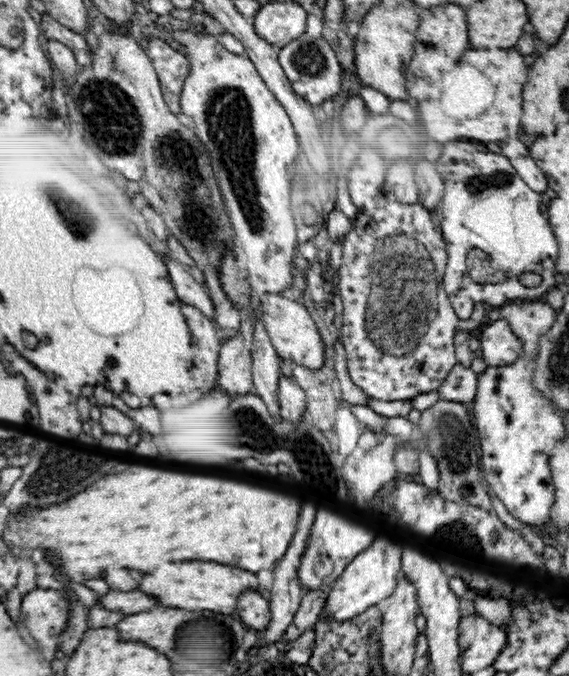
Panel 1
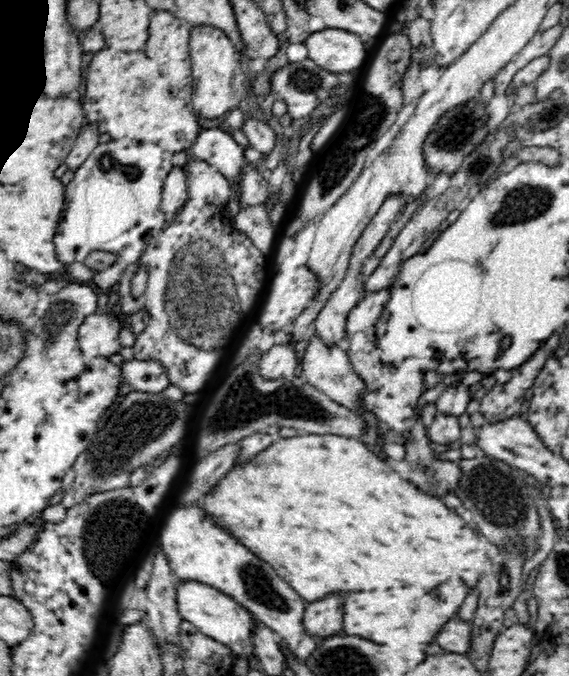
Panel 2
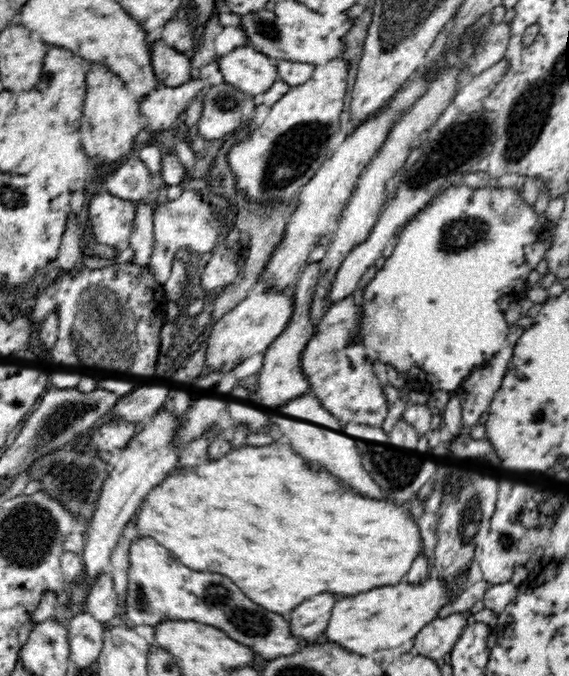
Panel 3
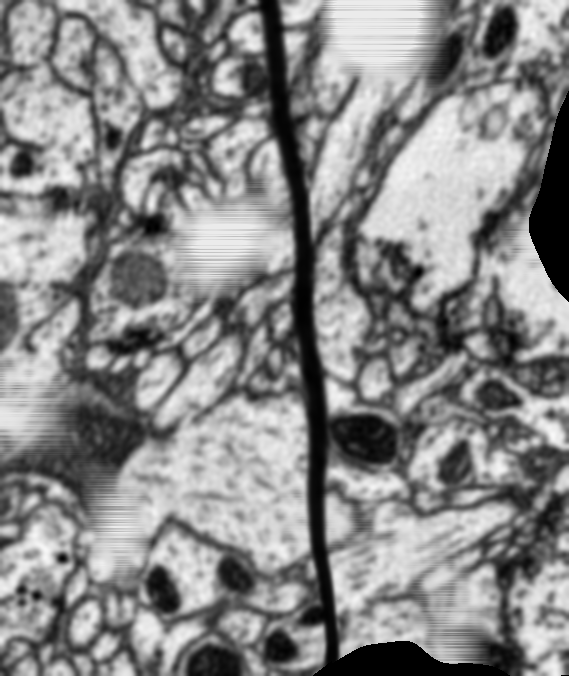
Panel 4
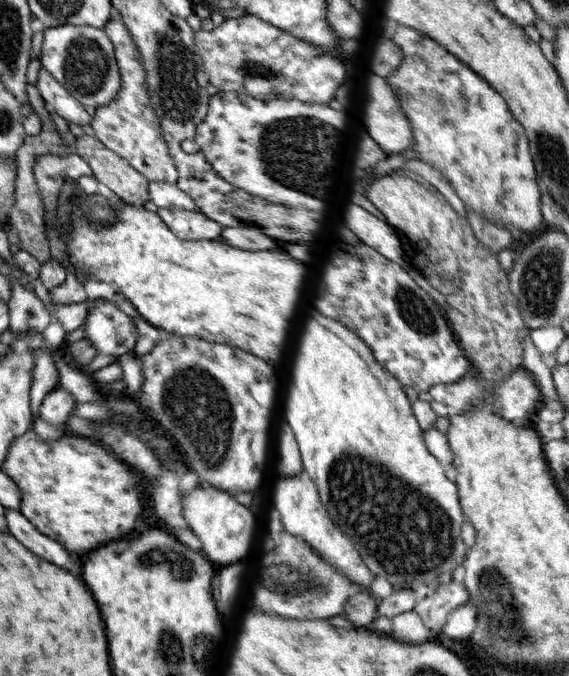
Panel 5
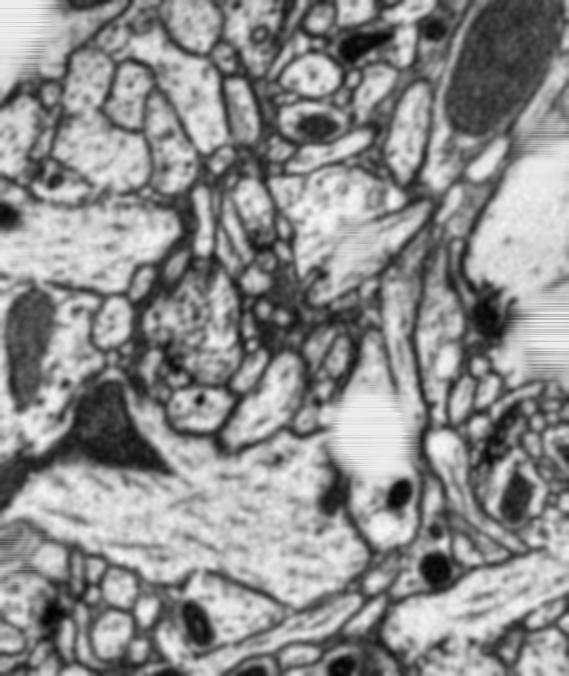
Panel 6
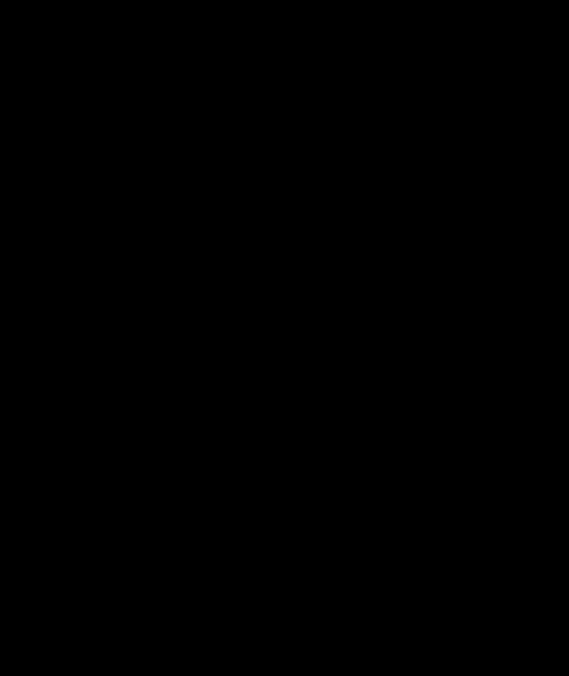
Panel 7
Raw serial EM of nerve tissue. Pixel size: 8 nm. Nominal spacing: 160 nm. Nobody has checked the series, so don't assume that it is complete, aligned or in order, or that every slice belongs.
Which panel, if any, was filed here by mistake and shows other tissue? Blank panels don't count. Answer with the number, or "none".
5

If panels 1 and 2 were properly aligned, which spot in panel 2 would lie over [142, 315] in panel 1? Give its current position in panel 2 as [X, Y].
[408, 313]

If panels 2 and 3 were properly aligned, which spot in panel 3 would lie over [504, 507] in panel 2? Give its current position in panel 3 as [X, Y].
[457, 494]

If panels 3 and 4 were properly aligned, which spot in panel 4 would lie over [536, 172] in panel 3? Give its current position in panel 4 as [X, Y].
[513, 80]

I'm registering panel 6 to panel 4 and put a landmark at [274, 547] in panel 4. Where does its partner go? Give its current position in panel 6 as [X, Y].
[308, 589]

